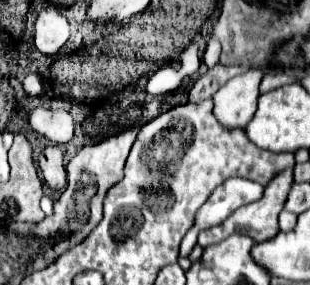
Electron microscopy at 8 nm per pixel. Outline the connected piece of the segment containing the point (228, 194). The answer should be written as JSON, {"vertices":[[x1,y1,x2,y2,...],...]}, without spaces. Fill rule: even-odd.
{"vertices":[[245,178,225,180,199,208,193,228,189,228,189,232,181,242,181,256,187,256,191,252,191,248,197,242,197,234,201,230,223,222,227,216,231,216,231,212,235,212,243,204,251,204,259,200,261,196,263,196,263,186,253,180,245,180]]}

